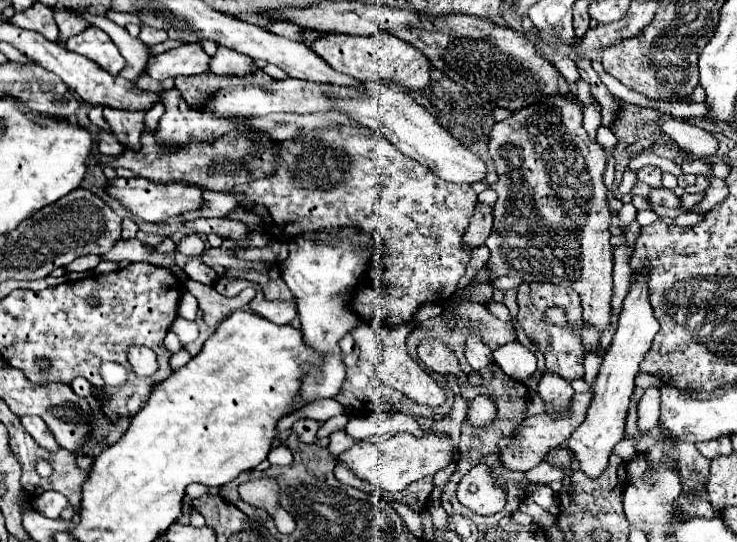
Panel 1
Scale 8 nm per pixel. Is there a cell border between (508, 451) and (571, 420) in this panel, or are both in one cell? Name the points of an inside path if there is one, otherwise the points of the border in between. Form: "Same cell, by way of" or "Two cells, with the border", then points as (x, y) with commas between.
Same cell, by way of (532, 436)

